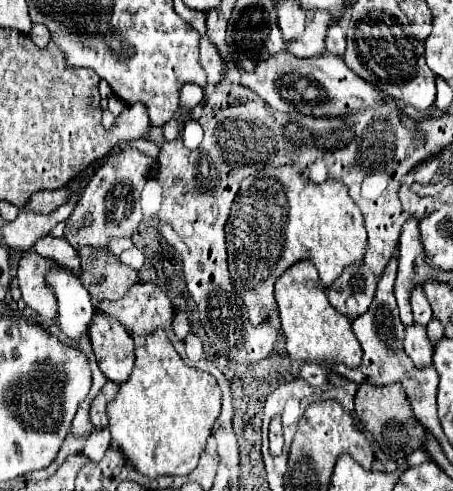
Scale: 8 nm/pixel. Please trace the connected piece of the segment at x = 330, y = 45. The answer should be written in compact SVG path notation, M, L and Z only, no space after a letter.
M335 25L335 27L329 29L325 43L327 43L327 51L331 55L339 55L339 57L345 55L345 45L347 43L345 43L345 33L343 33L343 29L339 25Z

